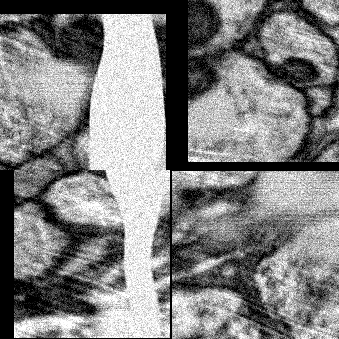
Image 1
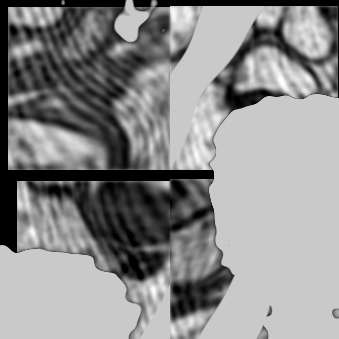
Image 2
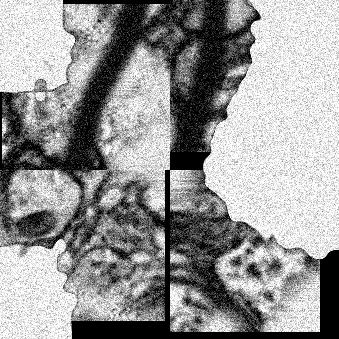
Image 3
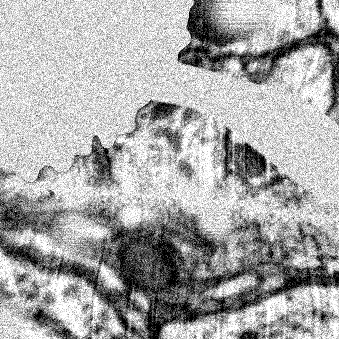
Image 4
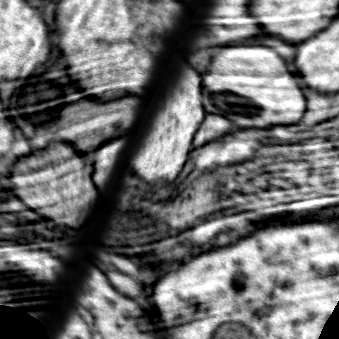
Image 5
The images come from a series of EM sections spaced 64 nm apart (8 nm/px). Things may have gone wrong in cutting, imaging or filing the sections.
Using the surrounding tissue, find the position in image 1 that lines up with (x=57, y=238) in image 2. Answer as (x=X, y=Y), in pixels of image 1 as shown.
(x=19, y=72)

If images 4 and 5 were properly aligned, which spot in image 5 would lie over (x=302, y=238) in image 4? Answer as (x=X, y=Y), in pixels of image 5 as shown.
(x=268, y=187)

